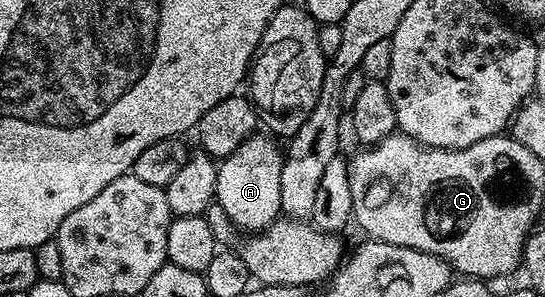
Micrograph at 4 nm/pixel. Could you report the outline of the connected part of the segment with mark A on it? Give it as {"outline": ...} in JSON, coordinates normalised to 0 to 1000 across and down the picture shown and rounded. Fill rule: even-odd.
{"outline":[[[479,451],[459,455],[442,478],[439,502],[431,502],[417,532],[398,549],[398,667],[394,677],[409,697],[411,714],[442,785],[484,778],[516,724],[512,582],[519,508],[514,492],[508,498],[506,465]]]}

